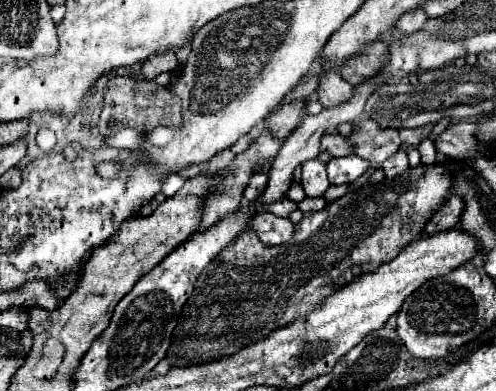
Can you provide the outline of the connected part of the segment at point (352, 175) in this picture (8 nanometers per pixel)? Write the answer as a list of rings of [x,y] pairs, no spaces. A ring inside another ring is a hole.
[[[352,154],[344,158],[332,158],[326,164],[326,168],[328,168],[330,184],[352,184],[370,168],[370,162]]]

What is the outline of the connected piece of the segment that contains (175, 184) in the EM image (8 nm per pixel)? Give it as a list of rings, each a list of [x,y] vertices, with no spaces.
[[[170,174],[170,176],[164,180],[164,194],[170,198],[170,196],[174,196],[182,186],[184,186],[184,178],[178,176],[178,174]]]

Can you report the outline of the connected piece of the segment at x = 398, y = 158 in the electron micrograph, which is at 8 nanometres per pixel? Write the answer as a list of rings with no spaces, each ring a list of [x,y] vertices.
[[[399,149],[386,162],[382,162],[382,168],[384,168],[384,172],[386,172],[386,176],[390,180],[401,175],[406,171],[406,168],[409,168],[407,153]]]

